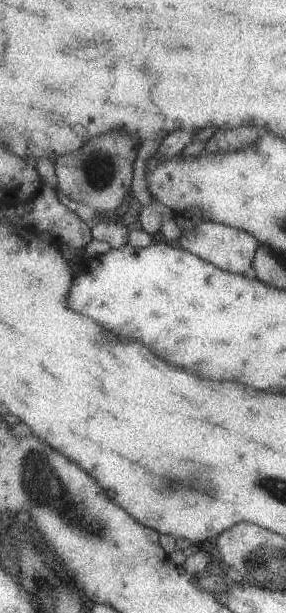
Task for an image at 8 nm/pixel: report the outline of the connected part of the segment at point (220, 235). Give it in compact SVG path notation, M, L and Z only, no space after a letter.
M208 220L202 221L192 231L184 232L179 242L183 249L202 256L218 268L241 275L252 274L254 259L261 245L253 234L245 230Z

